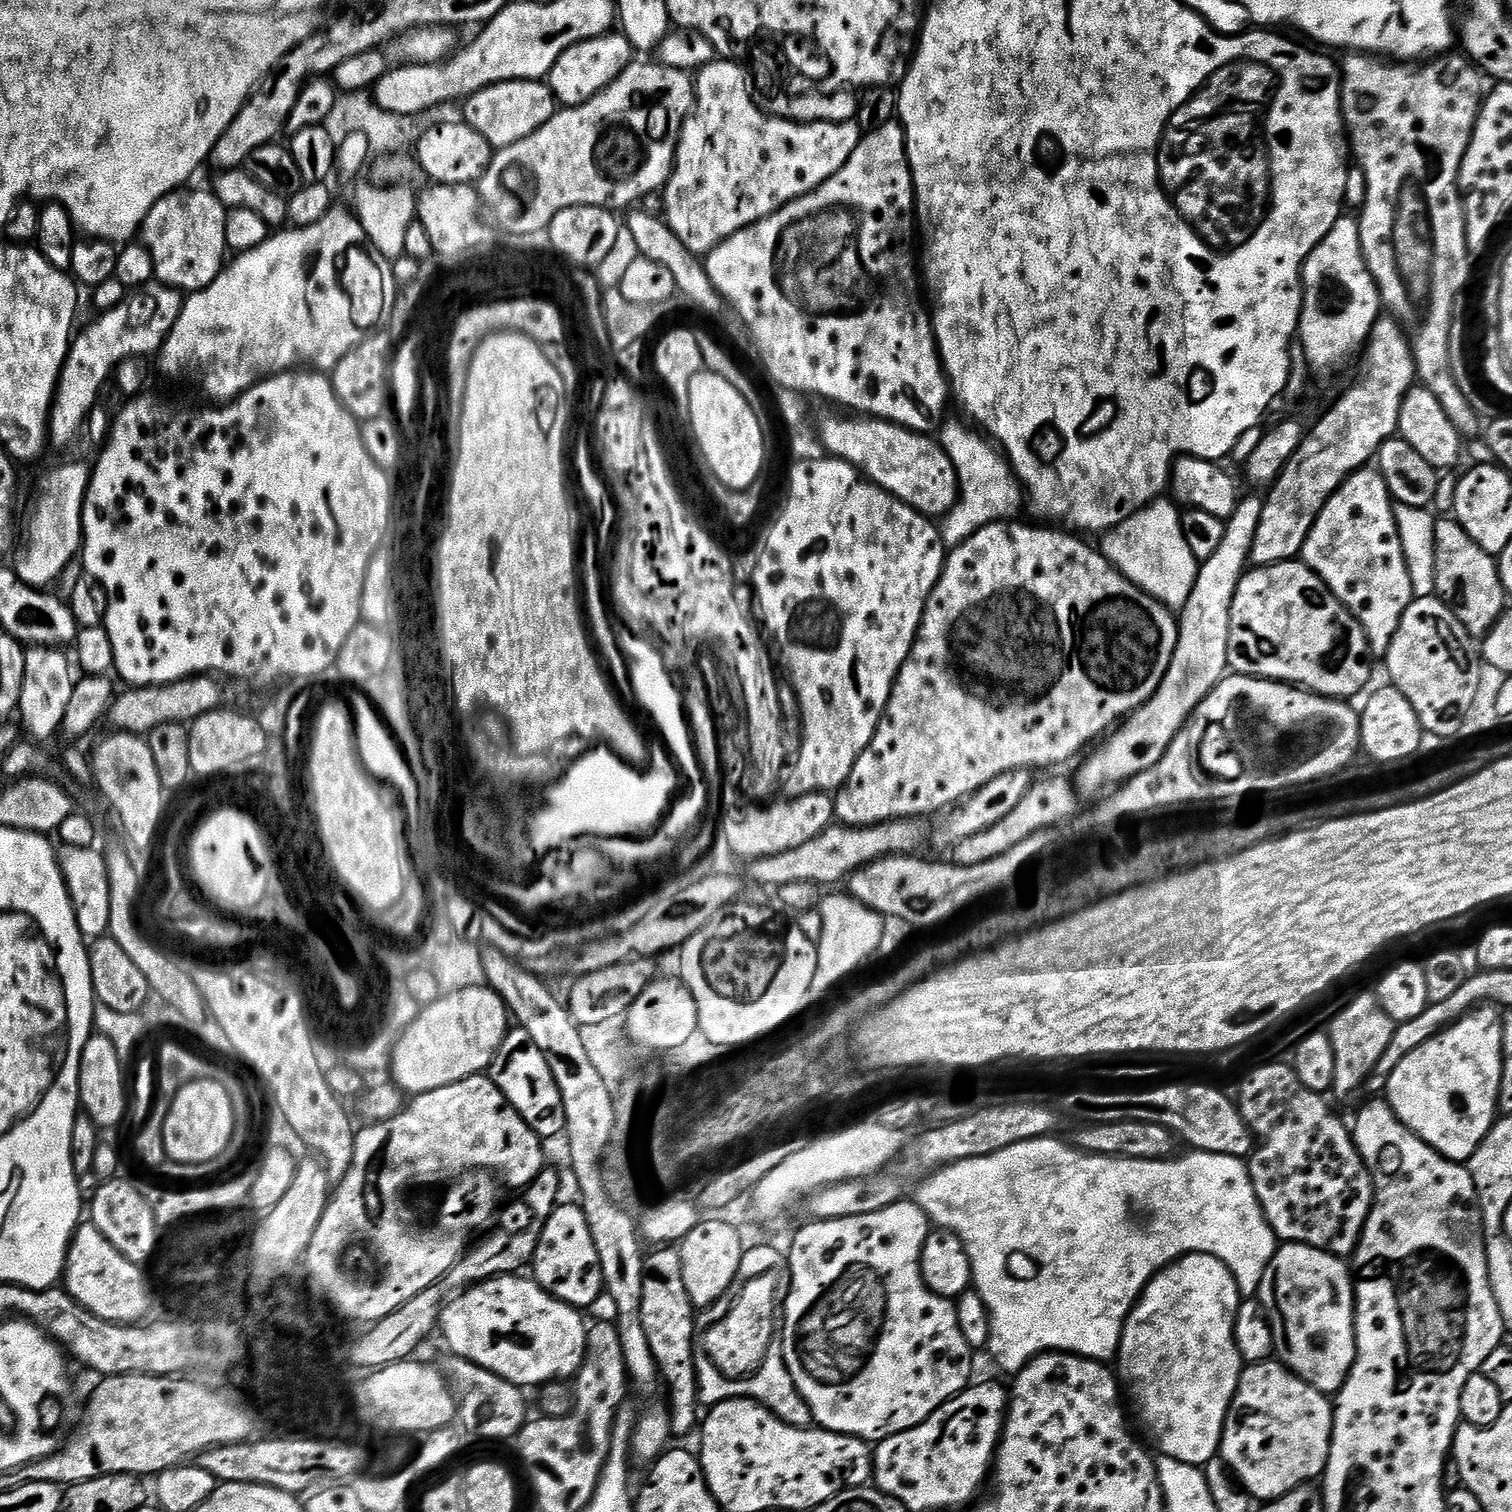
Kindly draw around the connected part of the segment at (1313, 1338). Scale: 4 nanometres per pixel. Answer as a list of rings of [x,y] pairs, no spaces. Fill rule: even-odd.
[[[1281,1243],[1262,1278],[1258,1299],[1263,1302],[1272,1323],[1276,1339],[1274,1352],[1279,1363],[1314,1386],[1314,1390],[1325,1394],[1339,1392],[1356,1361],[1356,1294],[1349,1265],[1330,1252],[1305,1244]]]

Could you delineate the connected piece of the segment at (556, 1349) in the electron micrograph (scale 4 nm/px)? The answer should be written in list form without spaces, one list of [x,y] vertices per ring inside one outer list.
[[[496,1276],[457,1296],[444,1305],[439,1331],[444,1331],[453,1357],[477,1364],[525,1390],[535,1384],[571,1381],[588,1352],[589,1325],[577,1309],[555,1300],[535,1279],[525,1276]]]

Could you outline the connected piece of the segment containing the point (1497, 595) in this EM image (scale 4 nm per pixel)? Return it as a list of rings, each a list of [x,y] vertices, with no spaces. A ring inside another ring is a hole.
[[[1455,518],[1437,519],[1434,530],[1435,595],[1451,608],[1473,638],[1484,638],[1506,611],[1497,557],[1486,554]]]

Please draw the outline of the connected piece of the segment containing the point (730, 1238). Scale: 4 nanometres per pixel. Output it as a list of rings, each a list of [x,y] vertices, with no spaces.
[[[720,1220],[697,1223],[690,1234],[679,1241],[678,1251],[682,1258],[682,1282],[686,1282],[686,1294],[697,1309],[716,1304],[737,1283],[738,1266],[742,1266],[746,1241],[736,1228]]]

